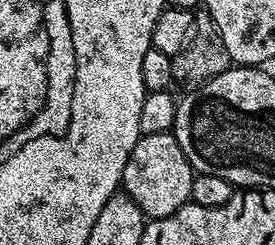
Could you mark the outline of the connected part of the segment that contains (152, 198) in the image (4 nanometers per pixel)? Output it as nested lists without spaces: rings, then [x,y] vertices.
[[[174,133],[144,134],[137,140],[133,152],[129,152],[121,190],[134,200],[148,219],[164,218],[191,201],[195,175],[196,171],[191,169],[185,152],[181,152],[181,144],[177,144]]]

